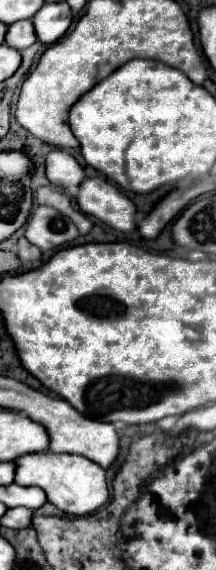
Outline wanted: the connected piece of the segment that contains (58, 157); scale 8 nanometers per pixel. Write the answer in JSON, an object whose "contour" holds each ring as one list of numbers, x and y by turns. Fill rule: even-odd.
{"contour":[[51,151,47,155,47,179,55,187,69,189,69,187,79,187,79,183,83,183,85,179,85,173,69,153]]}

